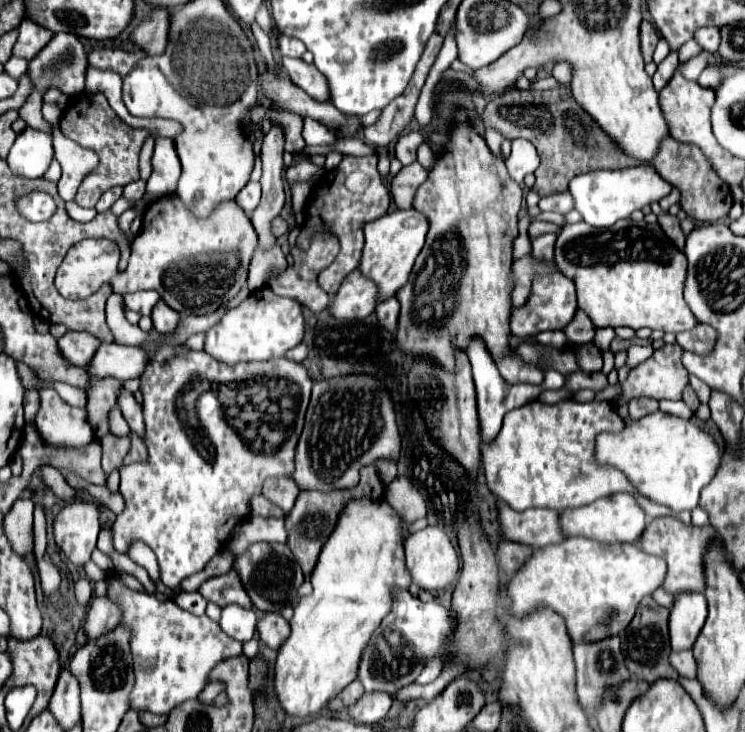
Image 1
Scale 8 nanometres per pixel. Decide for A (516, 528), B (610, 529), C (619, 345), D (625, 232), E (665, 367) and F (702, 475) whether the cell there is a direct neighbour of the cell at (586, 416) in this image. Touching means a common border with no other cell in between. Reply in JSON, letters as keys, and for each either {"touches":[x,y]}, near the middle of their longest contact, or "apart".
{"A":{"touches":[527,508]},"B":{"touches":[598,499]},"C":"apart","D":"apart","E":{"touches":[618,413]},"F":{"touches":[611,466]}}

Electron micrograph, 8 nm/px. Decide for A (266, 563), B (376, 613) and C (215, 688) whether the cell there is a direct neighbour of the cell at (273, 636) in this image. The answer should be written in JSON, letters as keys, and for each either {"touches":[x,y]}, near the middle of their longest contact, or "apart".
{"A":{"touches":[272,611]},"B":{"touches":[288,637]},"C":"apart"}

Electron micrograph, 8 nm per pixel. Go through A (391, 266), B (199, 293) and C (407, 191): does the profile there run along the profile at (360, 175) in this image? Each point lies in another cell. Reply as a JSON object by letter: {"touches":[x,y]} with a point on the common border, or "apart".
{"A":{"touches":[364,236]},"B":"apart","C":{"touches":[390,196]}}

